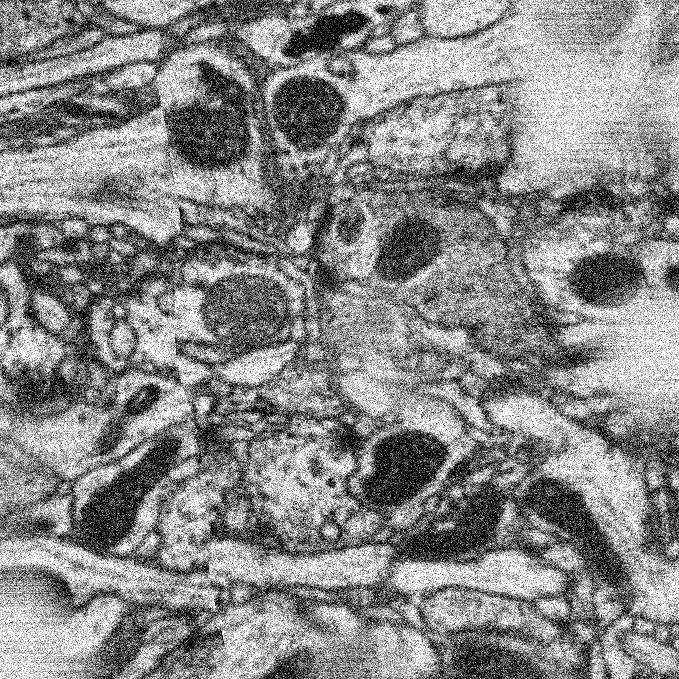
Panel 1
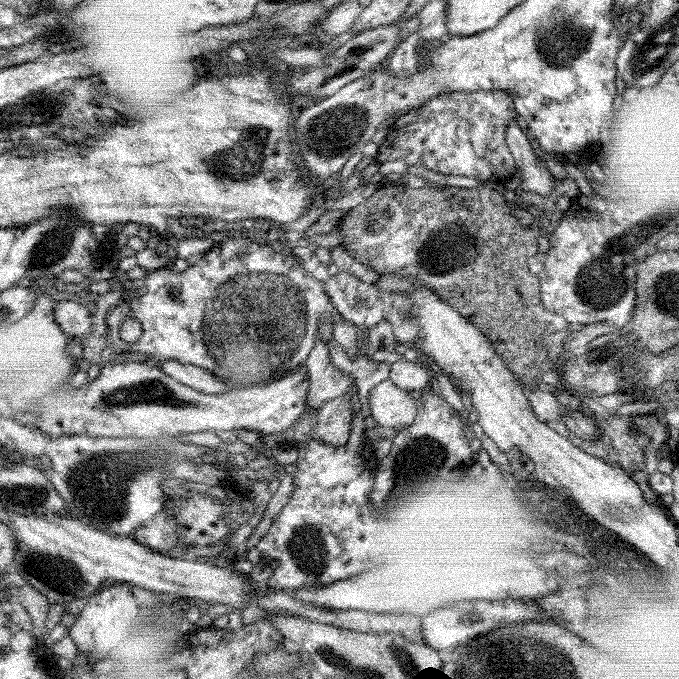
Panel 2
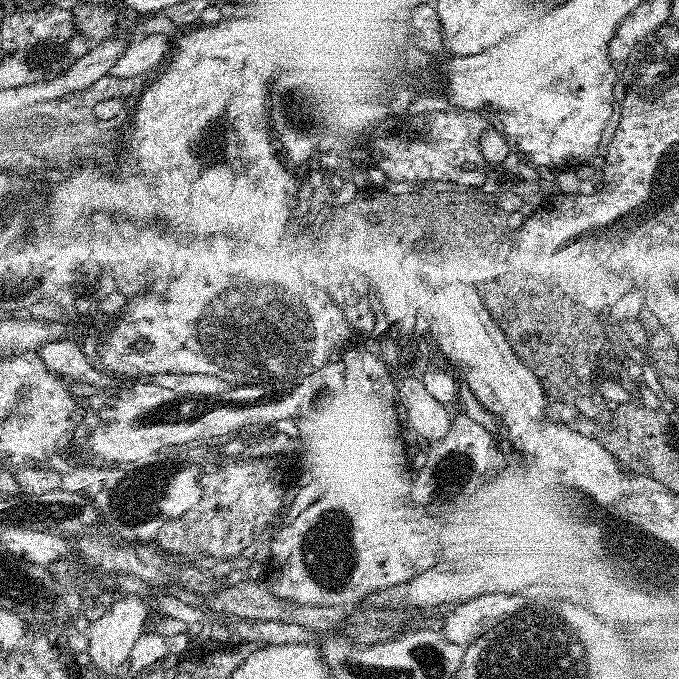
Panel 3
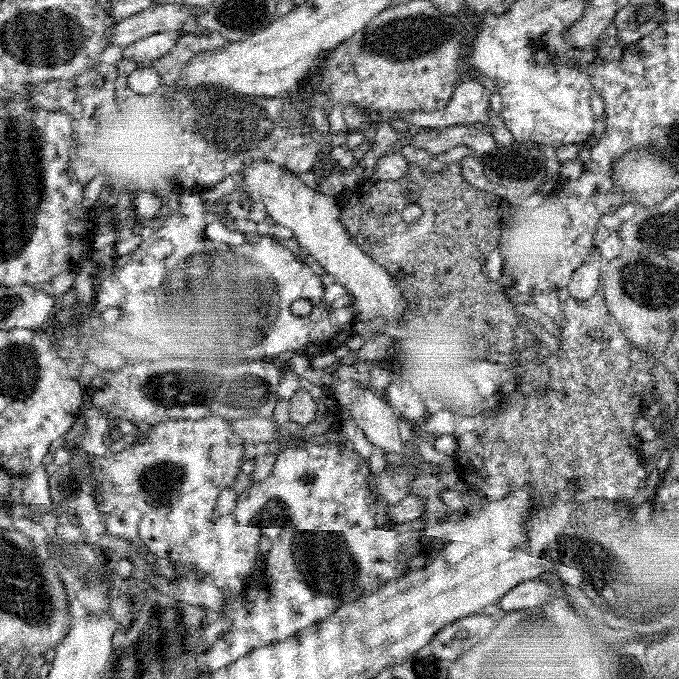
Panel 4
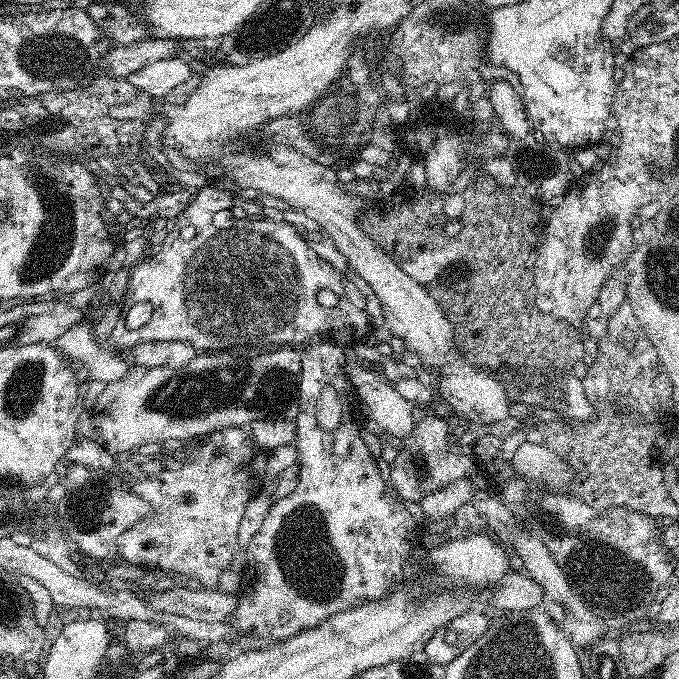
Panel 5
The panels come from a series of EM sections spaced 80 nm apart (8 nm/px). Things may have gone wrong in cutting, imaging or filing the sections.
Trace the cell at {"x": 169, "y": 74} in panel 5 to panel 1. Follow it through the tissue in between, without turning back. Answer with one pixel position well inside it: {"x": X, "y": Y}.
{"x": 131, "y": 76}

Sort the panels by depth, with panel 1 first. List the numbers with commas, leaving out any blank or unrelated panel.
1, 2, 3, 5, 4

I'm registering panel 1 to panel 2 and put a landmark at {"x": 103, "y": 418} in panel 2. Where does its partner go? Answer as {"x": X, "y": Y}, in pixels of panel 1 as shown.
{"x": 116, "y": 438}

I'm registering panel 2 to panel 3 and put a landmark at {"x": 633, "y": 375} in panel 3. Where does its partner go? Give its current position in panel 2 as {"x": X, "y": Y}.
{"x": 602, "y": 378}

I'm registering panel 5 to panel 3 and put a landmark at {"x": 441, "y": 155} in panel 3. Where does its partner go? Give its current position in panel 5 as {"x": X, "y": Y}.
{"x": 473, "y": 143}

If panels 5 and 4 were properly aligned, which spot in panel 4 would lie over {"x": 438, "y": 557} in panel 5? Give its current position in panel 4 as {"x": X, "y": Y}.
{"x": 456, "y": 558}

